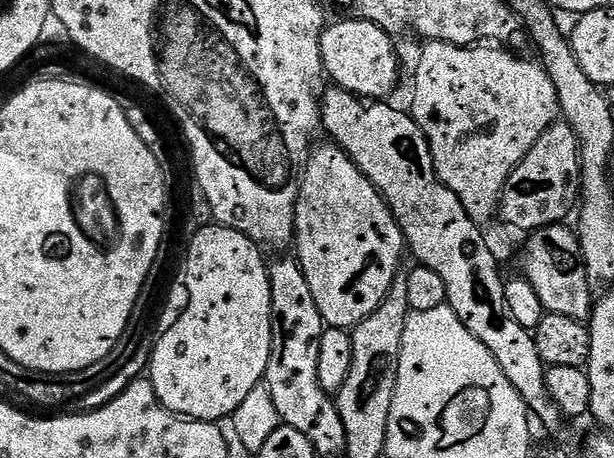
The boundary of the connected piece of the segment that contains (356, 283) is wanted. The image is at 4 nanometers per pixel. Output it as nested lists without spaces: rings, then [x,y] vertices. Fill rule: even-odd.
[[[327,146],[311,152],[302,175],[294,255],[306,273],[325,324],[351,329],[366,321],[390,293],[402,271],[400,258],[406,255],[406,244],[380,191],[343,149]]]

